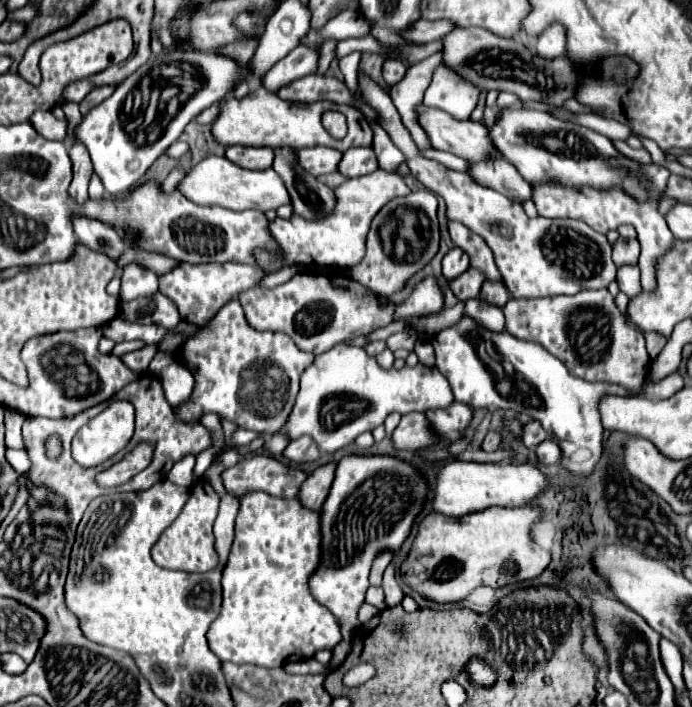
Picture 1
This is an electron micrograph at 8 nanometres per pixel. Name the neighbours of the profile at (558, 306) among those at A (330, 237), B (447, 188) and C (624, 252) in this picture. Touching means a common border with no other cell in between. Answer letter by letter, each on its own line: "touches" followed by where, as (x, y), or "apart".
A: apart
B: touches (558, 294)
C: apart

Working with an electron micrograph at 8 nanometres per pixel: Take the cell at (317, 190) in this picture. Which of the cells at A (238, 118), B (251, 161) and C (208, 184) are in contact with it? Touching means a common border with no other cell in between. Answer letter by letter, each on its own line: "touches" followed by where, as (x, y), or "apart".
A: touches (286, 146)
B: touches (273, 158)
C: touches (283, 183)

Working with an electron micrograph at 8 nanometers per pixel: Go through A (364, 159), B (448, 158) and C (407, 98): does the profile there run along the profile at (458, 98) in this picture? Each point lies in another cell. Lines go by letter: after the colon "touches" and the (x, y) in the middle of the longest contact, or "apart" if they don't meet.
A: apart
B: apart
C: touches (430, 81)

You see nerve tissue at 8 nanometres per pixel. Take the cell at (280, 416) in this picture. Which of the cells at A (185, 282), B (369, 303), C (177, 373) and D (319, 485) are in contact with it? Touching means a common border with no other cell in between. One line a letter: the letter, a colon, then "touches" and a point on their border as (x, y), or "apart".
A: touches (219, 310)
B: touches (272, 331)
C: touches (191, 394)
D: apart

